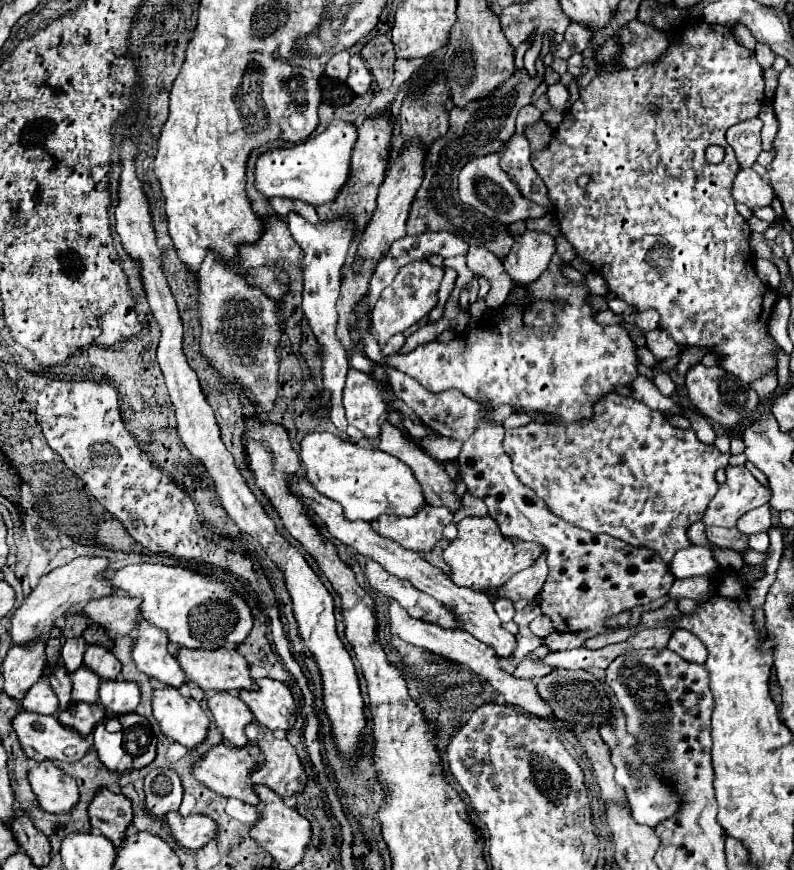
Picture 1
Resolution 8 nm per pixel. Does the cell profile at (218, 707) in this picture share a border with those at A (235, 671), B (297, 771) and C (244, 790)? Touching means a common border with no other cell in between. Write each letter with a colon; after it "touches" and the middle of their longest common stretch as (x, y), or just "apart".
A: touches (223, 690)
B: touches (244, 730)
C: touches (234, 745)

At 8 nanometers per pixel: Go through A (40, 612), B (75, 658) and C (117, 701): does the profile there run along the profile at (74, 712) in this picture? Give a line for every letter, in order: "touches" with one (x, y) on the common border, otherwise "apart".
A: apart
B: apart
C: touches (103, 708)

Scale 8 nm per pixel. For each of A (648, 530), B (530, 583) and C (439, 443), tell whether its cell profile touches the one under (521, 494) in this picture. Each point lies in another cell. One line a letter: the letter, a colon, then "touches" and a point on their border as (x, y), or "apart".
A: touches (567, 520)
B: touches (546, 577)
C: touches (459, 452)

